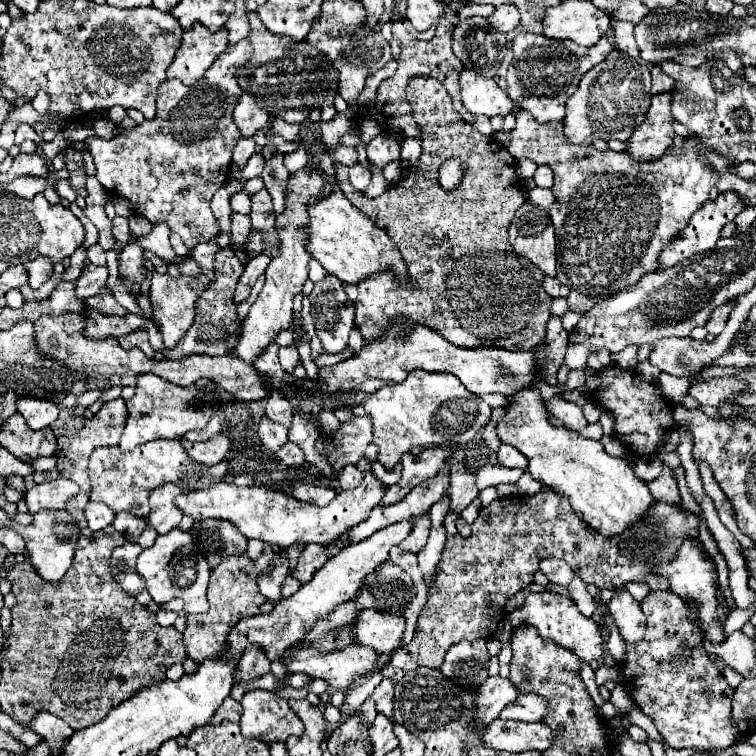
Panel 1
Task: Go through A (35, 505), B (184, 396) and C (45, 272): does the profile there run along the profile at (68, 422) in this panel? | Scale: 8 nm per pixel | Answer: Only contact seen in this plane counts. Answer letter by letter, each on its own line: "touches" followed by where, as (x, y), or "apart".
A: touches (70, 479)
B: touches (124, 422)
C: apart

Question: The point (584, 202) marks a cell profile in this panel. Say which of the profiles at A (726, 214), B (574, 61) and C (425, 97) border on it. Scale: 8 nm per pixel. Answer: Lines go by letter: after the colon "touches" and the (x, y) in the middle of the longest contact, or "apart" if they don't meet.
A: touches (680, 233)
B: touches (536, 119)
C: touches (510, 153)

